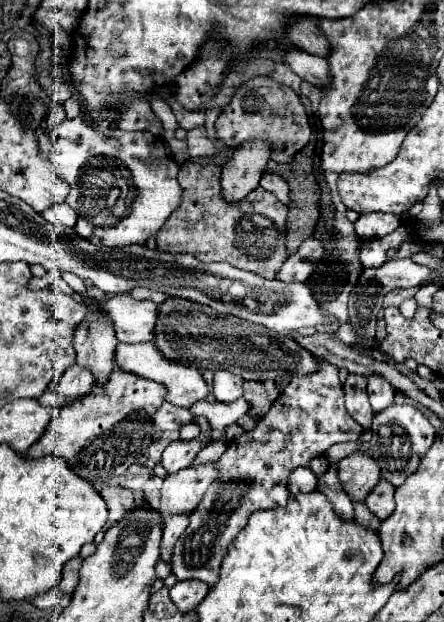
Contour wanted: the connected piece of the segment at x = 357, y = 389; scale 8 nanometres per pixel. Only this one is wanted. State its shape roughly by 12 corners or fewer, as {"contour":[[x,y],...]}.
{"contour":[[350,374],[346,392],[348,414],[368,430],[374,412],[368,404],[366,378]]}

